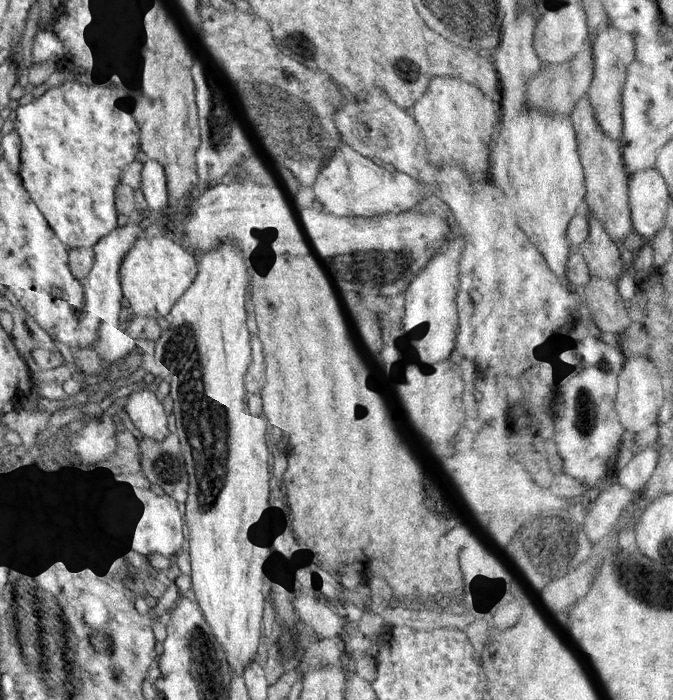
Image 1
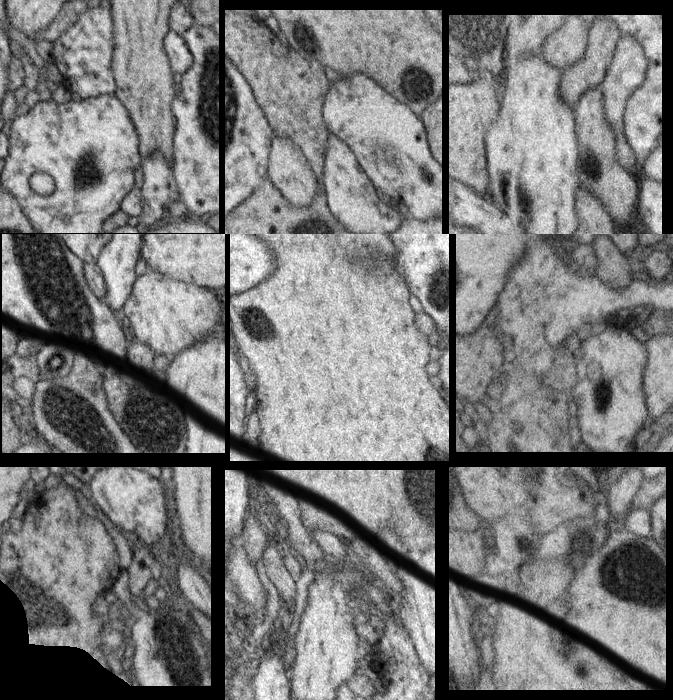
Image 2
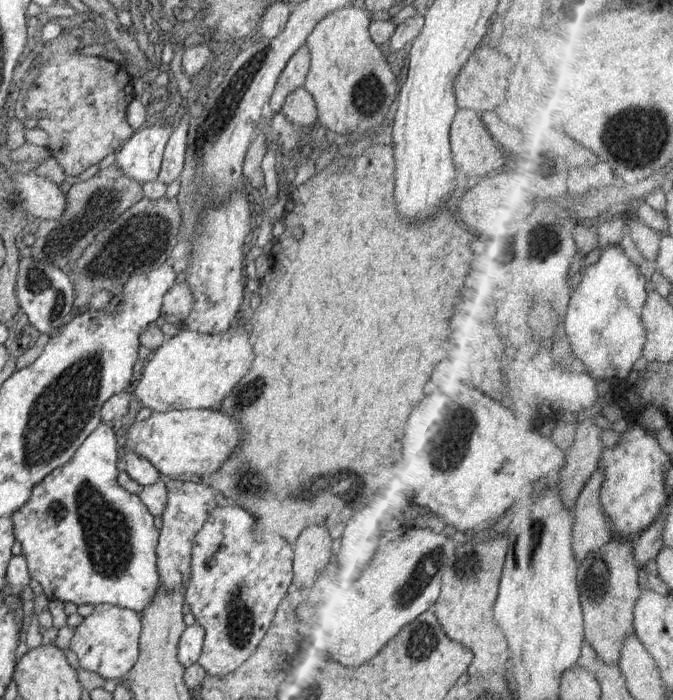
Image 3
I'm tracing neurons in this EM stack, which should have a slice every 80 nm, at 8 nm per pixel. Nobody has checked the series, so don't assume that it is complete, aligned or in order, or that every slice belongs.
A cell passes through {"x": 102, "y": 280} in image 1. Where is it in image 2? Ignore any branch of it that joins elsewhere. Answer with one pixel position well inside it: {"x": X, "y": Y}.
{"x": 118, "y": 261}

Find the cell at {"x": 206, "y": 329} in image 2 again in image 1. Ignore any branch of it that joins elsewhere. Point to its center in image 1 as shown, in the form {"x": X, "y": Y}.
{"x": 156, "y": 272}

